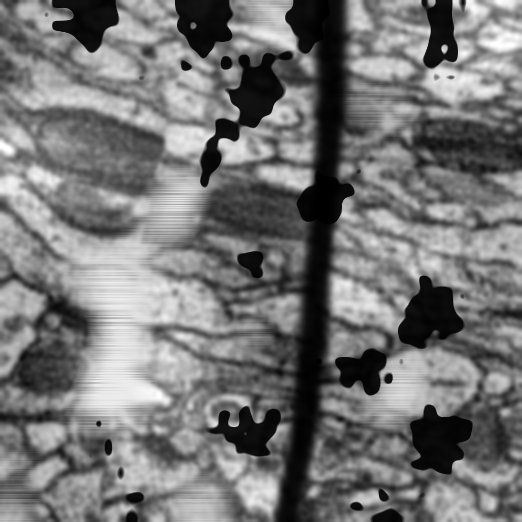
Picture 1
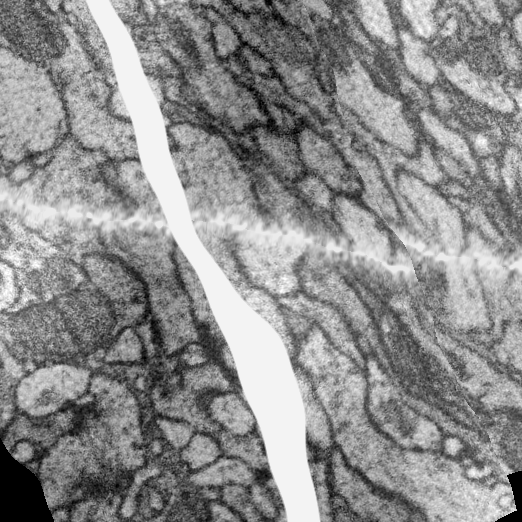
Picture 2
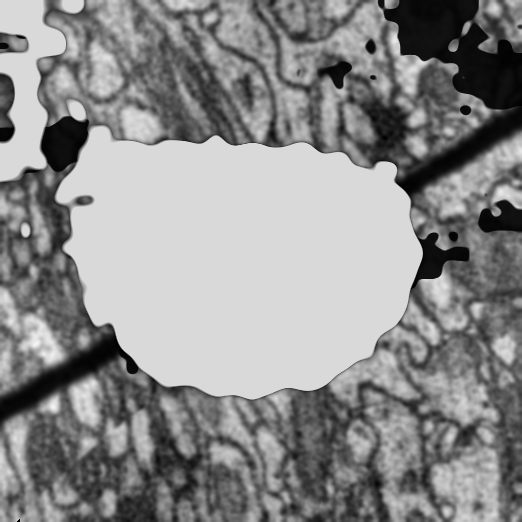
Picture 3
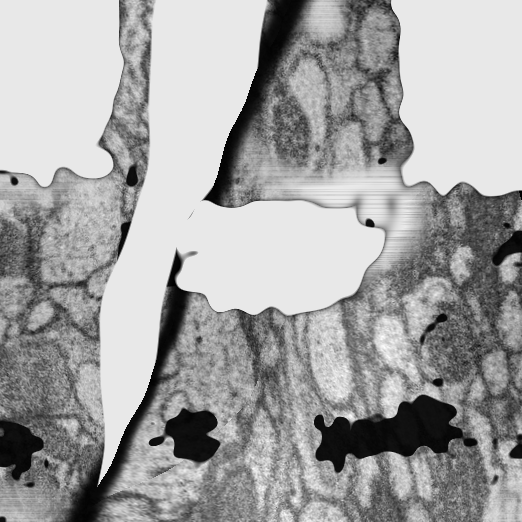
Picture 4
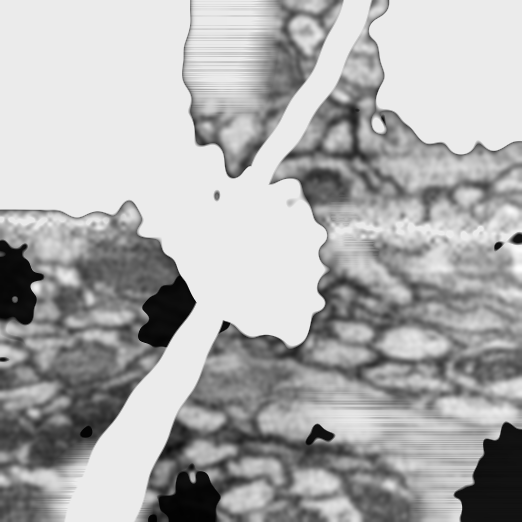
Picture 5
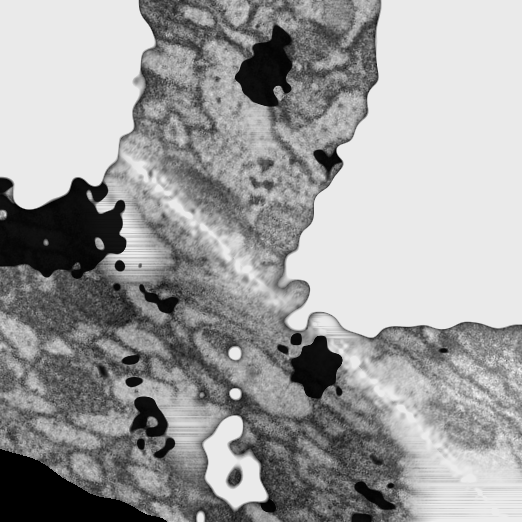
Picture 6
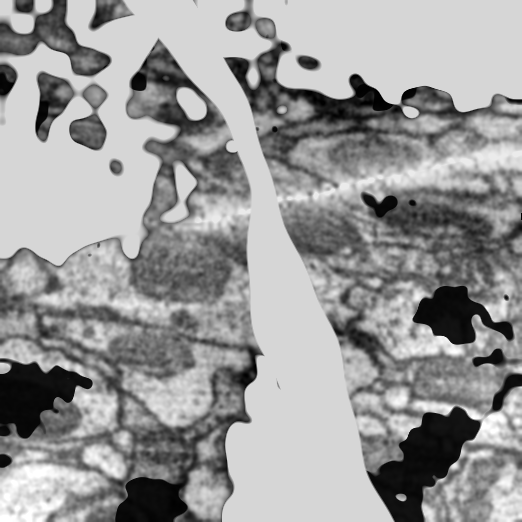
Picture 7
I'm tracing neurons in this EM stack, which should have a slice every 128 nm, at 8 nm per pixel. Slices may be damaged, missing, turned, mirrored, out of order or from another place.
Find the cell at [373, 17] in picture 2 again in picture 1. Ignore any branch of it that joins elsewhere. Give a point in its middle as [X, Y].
[393, 70]

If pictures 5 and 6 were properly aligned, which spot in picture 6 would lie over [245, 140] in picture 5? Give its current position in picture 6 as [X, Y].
[324, 110]

